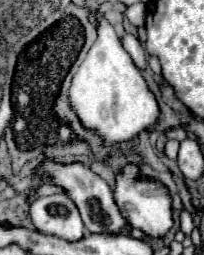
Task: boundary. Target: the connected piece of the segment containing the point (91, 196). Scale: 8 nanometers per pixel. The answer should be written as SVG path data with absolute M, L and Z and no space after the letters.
M48 157L36 167L36 173L42 179L46 179L50 185L58 185L66 191L66 195L78 207L82 221L84 221L88 231L92 231L92 233L118 233L120 229L126 227L126 221L122 221L122 215L120 215L120 211L112 199L110 185L100 175L96 175L90 167L86 167L84 163L80 163L80 161L60 163L60 161Z

